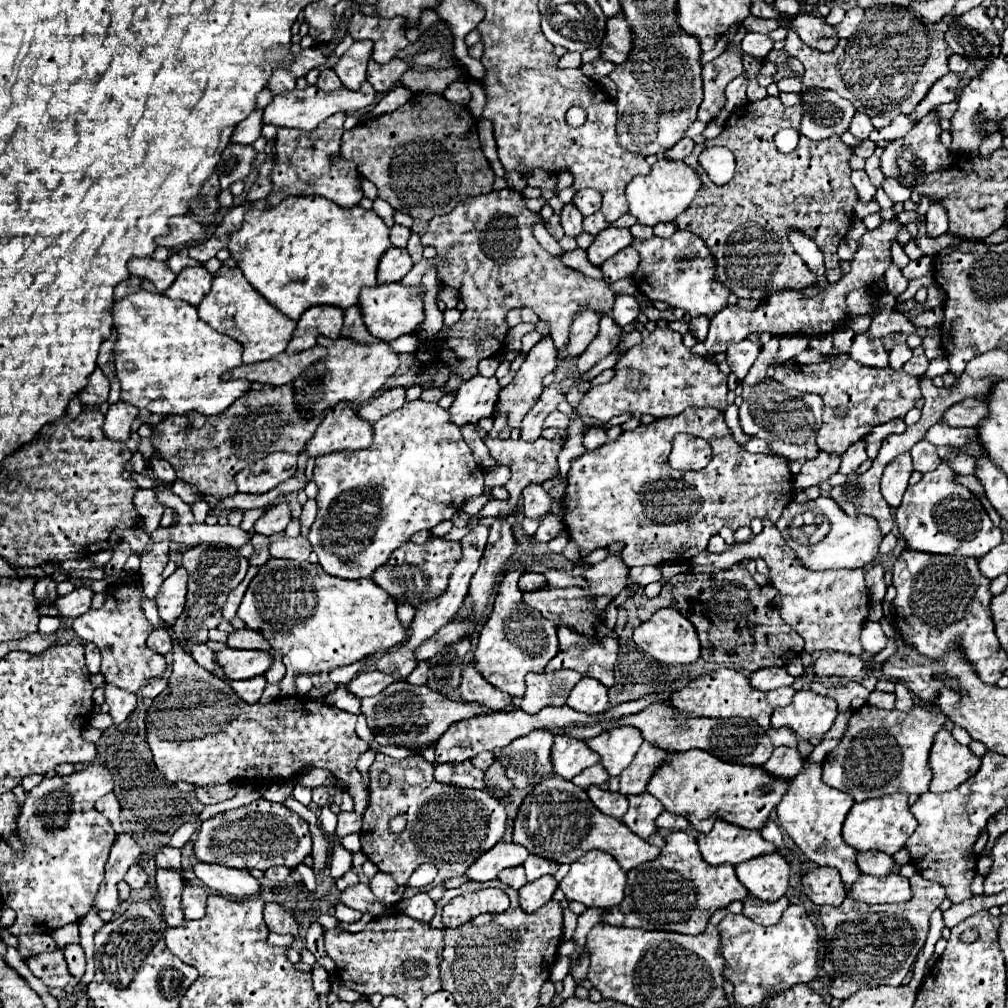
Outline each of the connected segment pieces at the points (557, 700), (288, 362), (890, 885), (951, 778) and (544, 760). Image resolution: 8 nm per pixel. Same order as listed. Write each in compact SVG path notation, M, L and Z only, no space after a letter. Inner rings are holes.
M560 669L554 673L528 673L526 675L526 695L522 699L522 709L526 713L538 713L548 705L564 705L570 689L582 679L578 671Z
M314 345L312 349L300 351L300 353L280 353L278 357L262 363L252 365L240 365L236 369L228 371L228 379L246 379L246 381L258 381L268 385L284 385L294 381L308 365L320 361L326 357L326 349L320 345Z
M896 873L886 877L862 875L852 887L852 897L864 903L902 903L912 897L912 889L910 881Z
M940 729L930 749L930 767L934 773L930 791L940 793L956 789L980 769L980 763L982 759L976 757L970 747L960 745L948 729Z
M536 729L508 747L494 753L506 767L506 775L512 779L514 787L524 789L548 779L554 773L550 753L554 745L554 735L548 729Z

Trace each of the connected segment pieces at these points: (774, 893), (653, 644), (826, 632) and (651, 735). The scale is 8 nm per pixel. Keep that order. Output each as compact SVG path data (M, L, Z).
M768 853L740 863L736 875L750 895L764 901L776 901L788 889L790 865L780 857L780 853Z
M658 609L646 623L638 625L634 629L634 637L636 645L650 653L656 661L664 663L664 665L678 665L678 663L694 663L700 659L700 641L696 635L694 625L678 611L674 609Z
M764 519L764 529L760 535L752 537L746 543L728 547L724 553L698 553L692 559L692 565L712 565L712 567L730 567L736 561L762 557L770 569L772 585L782 595L782 617L792 629L804 639L804 651L844 651L850 655L862 655L860 631L868 619L870 611L870 593L864 583L864 569L824 569L810 571L806 569L798 555L786 545L784 537L776 525Z
M656 703L646 707L644 711L636 715L628 715L620 721L610 721L610 723L600 723L592 727L568 727L568 729L552 729L552 733L566 733L570 737L580 737L580 739L590 739L610 727L618 725L632 725L642 731L642 737L646 741L656 741L656 745L664 745L664 749L676 749L676 751L688 751L688 749L704 749L712 753L718 759L724 759L728 763L740 763L740 765L764 765L772 751L778 745L788 745L796 747L798 737L796 733L788 731L786 727L770 727L762 729L754 719L744 719L744 717L730 717L730 719L706 719L706 717L690 717L676 713L674 707Z

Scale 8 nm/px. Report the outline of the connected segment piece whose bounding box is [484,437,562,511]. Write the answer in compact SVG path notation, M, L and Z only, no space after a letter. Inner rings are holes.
M486 439L484 441L486 447L490 449L490 455L500 463L500 465L506 465L510 471L512 471L512 477L510 481L506 483L506 489L510 493L508 497L508 511L516 509L520 497L522 497L522 489L530 483L544 483L546 479L554 477L558 473L558 455L562 451L562 439L536 439L532 443L524 441L524 439Z

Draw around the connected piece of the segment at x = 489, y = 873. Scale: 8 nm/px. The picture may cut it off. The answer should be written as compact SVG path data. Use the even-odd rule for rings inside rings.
M500 841L500 845L494 845L494 849L484 853L480 861L470 865L466 875L470 881L490 881L490 879L496 879L502 869L522 865L528 855L530 851L524 845L514 843L514 841L510 843Z

